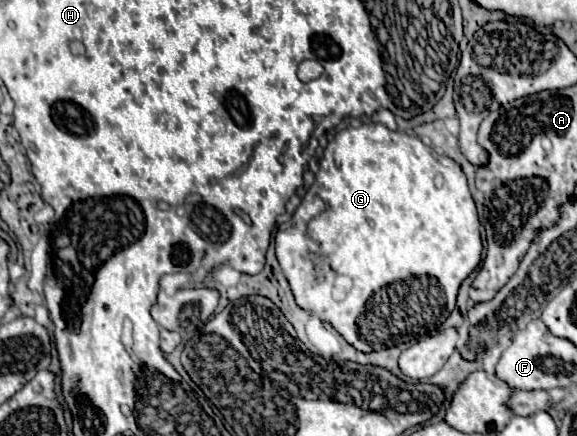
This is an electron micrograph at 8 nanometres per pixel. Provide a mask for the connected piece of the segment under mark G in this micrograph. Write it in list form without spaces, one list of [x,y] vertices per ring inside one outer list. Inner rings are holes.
[[[361,124],[357,128],[347,126],[343,130],[339,130],[333,140],[329,140],[323,158],[319,162],[319,172],[315,174],[315,182],[309,186],[307,194],[303,196],[301,204],[297,206],[293,218],[289,220],[289,226],[283,226],[277,236],[275,236],[275,246],[277,246],[277,260],[291,284],[291,290],[295,294],[295,300],[301,308],[315,312],[321,320],[327,320],[351,346],[355,346],[361,352],[373,352],[373,350],[383,350],[383,348],[391,348],[391,346],[399,346],[399,344],[407,344],[411,342],[413,336],[419,334],[421,328],[431,328],[435,330],[437,326],[441,326],[445,322],[445,318],[451,314],[451,310],[455,308],[455,296],[458,294],[461,282],[477,268],[479,260],[481,260],[481,232],[479,232],[479,218],[477,218],[477,208],[475,202],[471,198],[469,186],[467,186],[467,178],[461,170],[461,166],[447,158],[447,156],[439,156],[435,154],[429,146],[425,146],[417,136],[409,136],[405,132],[395,132],[389,130],[383,124]],[[309,252],[323,252],[325,256],[329,256],[331,268],[327,268],[325,272],[317,272],[313,268],[313,262],[309,262]],[[415,272],[431,272],[431,276],[415,276]]]

